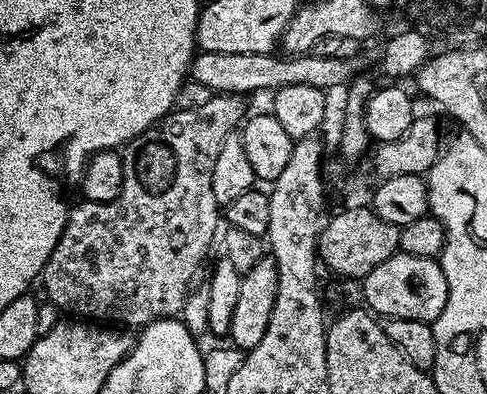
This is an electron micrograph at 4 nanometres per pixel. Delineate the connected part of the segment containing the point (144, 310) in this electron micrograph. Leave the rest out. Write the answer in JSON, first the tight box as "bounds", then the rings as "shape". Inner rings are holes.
{"bounds":[42,94,246,329],"shape":[[[213,94],[211,97],[208,97],[208,100],[205,103],[200,103],[197,107],[188,107],[185,111],[180,111],[181,109],[173,110],[171,113],[164,116],[163,119],[157,119],[156,124],[150,129],[146,129],[138,137],[134,137],[129,141],[129,143],[124,144],[122,148],[122,189],[118,193],[118,197],[114,201],[109,203],[90,203],[87,201],[80,201],[80,204],[73,206],[68,213],[68,220],[66,225],[62,229],[62,237],[58,237],[58,245],[54,245],[54,253],[50,253],[50,257],[46,261],[42,272],[42,284],[44,283],[44,291],[46,294],[47,302],[54,304],[54,306],[59,307],[61,312],[70,314],[72,317],[79,317],[84,321],[103,321],[108,325],[123,325],[128,329],[143,329],[148,326],[148,324],[153,323],[155,319],[170,319],[176,316],[179,316],[180,311],[184,308],[184,302],[188,296],[190,288],[193,286],[192,278],[200,271],[200,266],[204,263],[204,258],[208,255],[208,246],[212,243],[212,238],[217,238],[218,228],[222,223],[222,211],[221,208],[214,201],[214,185],[212,184],[212,178],[214,177],[214,161],[218,161],[218,153],[222,149],[222,141],[226,141],[226,137],[230,137],[232,131],[237,130],[241,126],[242,120],[245,118],[246,112],[244,112],[244,103],[245,100],[239,95],[218,95]]]}

